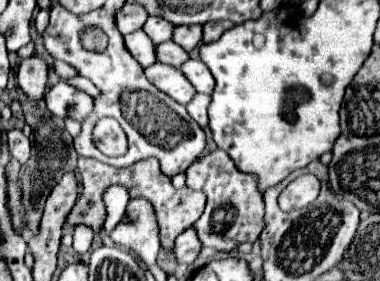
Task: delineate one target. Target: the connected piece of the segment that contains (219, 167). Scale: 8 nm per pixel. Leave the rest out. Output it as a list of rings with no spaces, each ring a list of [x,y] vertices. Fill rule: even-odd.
[[[225,150],[205,154],[187,168],[187,186],[207,194],[207,210],[193,224],[203,246],[219,252],[233,252],[243,242],[255,242],[263,230],[263,194],[257,176],[243,174]]]

